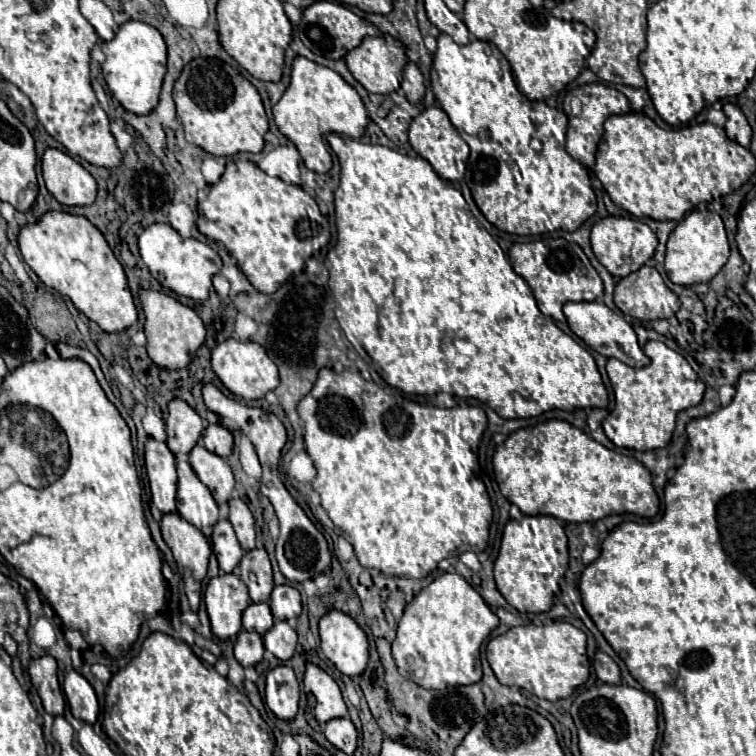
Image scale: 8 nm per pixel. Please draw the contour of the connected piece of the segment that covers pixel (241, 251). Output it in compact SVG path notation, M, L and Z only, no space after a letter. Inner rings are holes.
M230 161L220 183L210 187L208 197L198 203L198 229L206 237L224 243L248 281L260 293L274 293L288 277L298 275L304 269L306 259L312 255L312 221L324 221L316 201L298 185L278 181L278 177L266 175L252 161Z

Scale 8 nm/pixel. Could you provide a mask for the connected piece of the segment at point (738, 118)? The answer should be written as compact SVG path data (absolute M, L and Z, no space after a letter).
M726 103L724 105L724 113L728 117L724 129L728 133L728 137L732 141L738 141L742 147L750 147L750 137L752 137L752 129L744 117L744 113L740 111L740 107L732 105L732 103Z

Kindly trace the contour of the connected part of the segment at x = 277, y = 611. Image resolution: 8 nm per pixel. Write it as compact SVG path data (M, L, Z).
M276 585L270 595L270 609L276 619L294 619L302 611L300 591L290 585Z

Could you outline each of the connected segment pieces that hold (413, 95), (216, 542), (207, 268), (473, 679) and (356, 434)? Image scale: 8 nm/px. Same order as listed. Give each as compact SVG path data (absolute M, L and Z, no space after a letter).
M408 63L404 67L404 81L402 81L402 89L406 93L406 99L412 105L420 105L422 97L424 97L424 79L420 69L414 63Z
M220 519L214 525L212 549L214 549L214 555L218 557L220 569L224 573L232 573L234 567L240 563L240 559L244 555L244 549L240 547L240 543L236 539L236 533L234 533L234 527L232 527L230 521Z
M152 223L144 229L138 239L140 255L152 277L158 279L164 287L172 289L178 295L192 299L208 299L208 291L212 287L212 275L222 269L220 255L198 239L184 239L172 225L168 223Z
M444 573L406 605L398 623L392 653L400 673L424 689L472 685L482 679L480 645L498 627L498 617L486 601L456 573Z
M322 369L318 373L318 381L314 383L314 389L300 401L298 413L304 419L306 453L310 455L310 459L314 461L316 471L318 471L316 479L312 481L312 487L322 497L322 507L326 509L328 517L332 519L334 527L338 529L338 535L342 535L346 541L352 543L354 553L362 567L374 567L390 577L422 579L422 577L430 575L442 559L458 557L460 553L470 551L470 549L474 553L482 553L486 549L488 527L490 527L490 519L492 519L492 503L490 503L488 491L480 479L480 465L478 465L478 445L480 445L480 439L488 425L484 409L471 405L470 407L452 407L452 409L418 405L402 395L384 393L374 381L364 381L360 377L360 373L356 373L356 371L334 373L330 369Z

